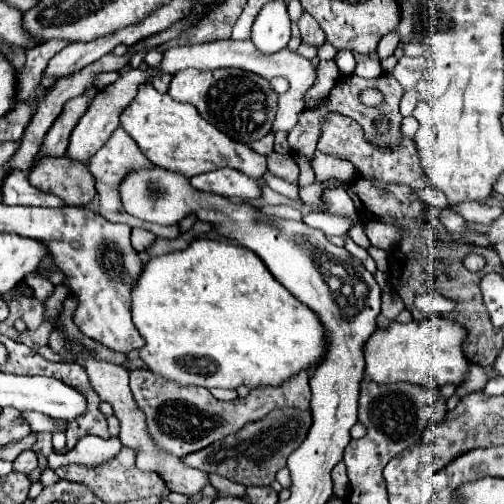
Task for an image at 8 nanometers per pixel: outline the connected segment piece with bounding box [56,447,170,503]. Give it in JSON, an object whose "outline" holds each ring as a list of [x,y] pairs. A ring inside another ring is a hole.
{"outline":[[[122,447],[122,451],[116,457],[112,457],[110,461],[106,461],[106,463],[94,467],[94,469],[88,469],[84,465],[66,465],[66,467],[58,467],[56,475],[60,479],[66,479],[66,481],[86,483],[96,493],[96,497],[100,497],[106,503],[124,503],[128,499],[132,501],[132,499],[142,499],[142,497],[152,497],[152,495],[166,497],[170,491],[162,483],[160,475],[152,473],[152,471],[140,471],[134,465],[134,459],[136,459],[136,451],[132,451],[128,447]]]}

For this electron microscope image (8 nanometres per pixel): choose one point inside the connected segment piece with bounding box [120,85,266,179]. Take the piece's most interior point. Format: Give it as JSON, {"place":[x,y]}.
{"place":[171,134]}

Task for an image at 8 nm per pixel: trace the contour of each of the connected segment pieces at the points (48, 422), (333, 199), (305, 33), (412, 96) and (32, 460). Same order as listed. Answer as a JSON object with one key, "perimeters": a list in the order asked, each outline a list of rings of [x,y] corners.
{"perimeters":[[[[22,411],[22,413],[20,413],[20,421],[28,423],[28,427],[30,427],[32,433],[54,431],[54,429],[66,431],[66,421],[52,419],[52,417],[46,417],[46,415],[42,415],[42,413],[28,413],[28,411]]],[[[336,187],[334,191],[326,191],[322,201],[326,201],[326,213],[338,213],[338,215],[354,215],[356,213],[344,187]]],[[[302,11],[300,19],[298,19],[298,27],[300,27],[300,33],[302,33],[302,39],[314,47],[320,47],[324,41],[326,41],[326,35],[324,31],[320,29],[318,21],[314,17],[310,17],[306,11]]],[[[406,93],[406,95],[402,97],[402,101],[400,101],[400,111],[402,111],[402,115],[404,115],[404,117],[412,115],[412,111],[414,111],[416,103],[418,103],[416,93]]],[[[22,451],[14,461],[12,461],[12,471],[16,473],[30,473],[38,467],[38,459],[36,459],[36,453],[34,451]]]]}

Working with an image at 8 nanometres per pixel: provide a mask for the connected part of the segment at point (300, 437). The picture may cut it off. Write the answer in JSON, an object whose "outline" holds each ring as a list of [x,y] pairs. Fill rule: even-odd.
{"outline":[[[274,409],[270,415],[264,419],[248,423],[244,429],[240,429],[234,435],[228,435],[222,441],[212,443],[210,447],[190,453],[184,457],[184,463],[188,467],[206,471],[206,473],[218,473],[234,483],[242,483],[246,487],[250,485],[270,485],[274,477],[274,467],[276,471],[286,467],[288,455],[306,439],[306,433],[310,431],[312,423],[312,413],[310,409]]]}

